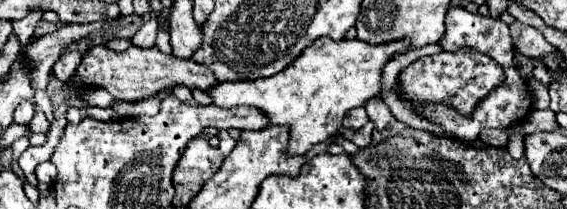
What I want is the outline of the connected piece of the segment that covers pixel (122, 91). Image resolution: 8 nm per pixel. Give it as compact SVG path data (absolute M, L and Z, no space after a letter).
M96 45L92 47L90 51L84 53L82 57L82 63L76 71L76 75L72 75L66 85L62 87L62 91L58 91L54 95L54 101L52 101L52 107L54 107L54 121L50 125L50 133L48 133L48 141L46 145L41 146L29 146L18 159L18 165L20 169L24 171L24 177L28 183L36 185L38 179L34 177L34 169L38 163L44 163L44 161L50 161L60 137L62 137L62 131L67 124L65 117L66 109L72 105L72 101L80 95L80 91L84 91L84 87L90 87L90 85L96 85L96 87L104 87L116 101L140 101L140 99L148 99L156 93L162 93L162 91L172 91L176 85L184 85L188 87L190 91L192 89L200 89L200 91L210 91L212 87L216 87L216 83L220 83L220 79L216 79L214 71L210 71L208 67L204 67L202 63L196 63L194 59L178 59L174 55L168 55L168 53L162 53L158 51L156 47L152 49L140 49L140 47L130 47L128 51L122 51L122 53L116 53L116 51L110 51L106 49L104 45Z

